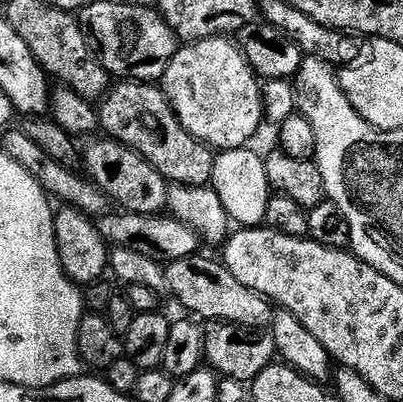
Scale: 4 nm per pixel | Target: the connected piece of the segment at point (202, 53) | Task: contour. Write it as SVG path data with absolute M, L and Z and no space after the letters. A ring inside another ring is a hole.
M215 37L179 46L160 86L184 129L219 152L247 146L264 124L266 106L260 77L233 38Z

